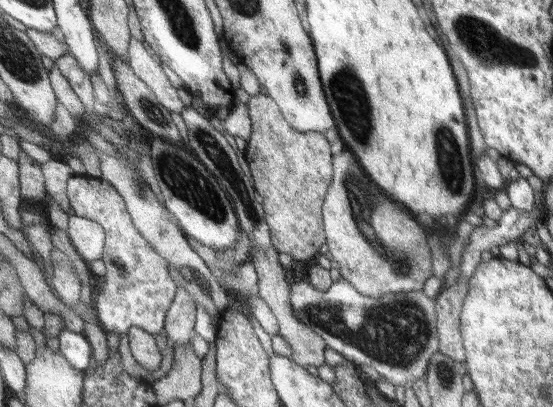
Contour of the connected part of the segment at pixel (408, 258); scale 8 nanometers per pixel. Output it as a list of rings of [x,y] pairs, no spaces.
[[[345,147],[334,155],[334,178],[330,179],[329,189],[322,205],[322,224],[325,228],[327,251],[331,259],[339,265],[340,277],[346,279],[358,292],[372,298],[381,294],[419,291],[423,283],[432,275],[431,254],[427,247],[425,229],[403,207],[395,204],[363,171],[356,157]]]

